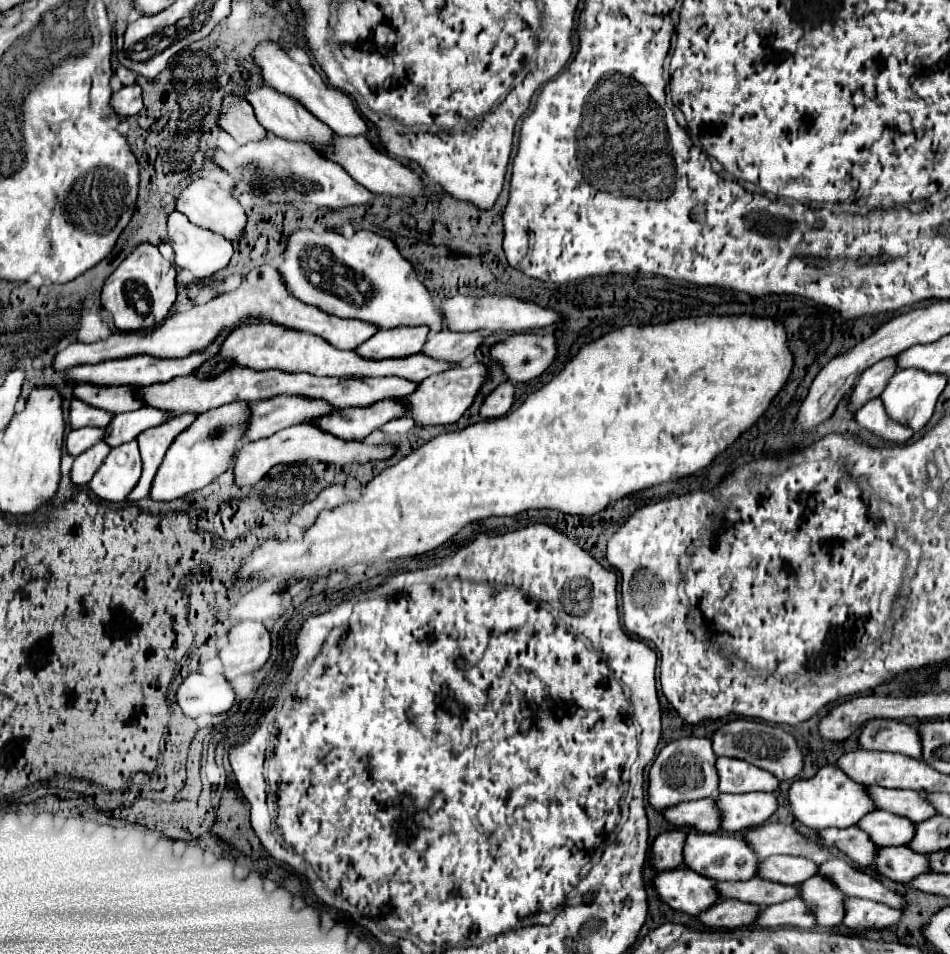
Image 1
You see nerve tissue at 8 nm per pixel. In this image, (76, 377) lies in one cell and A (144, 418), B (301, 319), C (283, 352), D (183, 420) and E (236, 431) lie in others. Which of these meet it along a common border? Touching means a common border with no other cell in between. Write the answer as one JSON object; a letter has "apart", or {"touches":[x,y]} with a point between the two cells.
{"A":"apart","B":{"touches":[150,355]},"C":{"touches":[223,341]},"D":"apart","E":"apart"}

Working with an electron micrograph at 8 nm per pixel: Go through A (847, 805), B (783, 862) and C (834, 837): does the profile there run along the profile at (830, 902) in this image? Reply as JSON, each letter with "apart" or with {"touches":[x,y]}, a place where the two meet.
{"A":"apart","B":{"touches":[807,878]},"C":"apart"}

